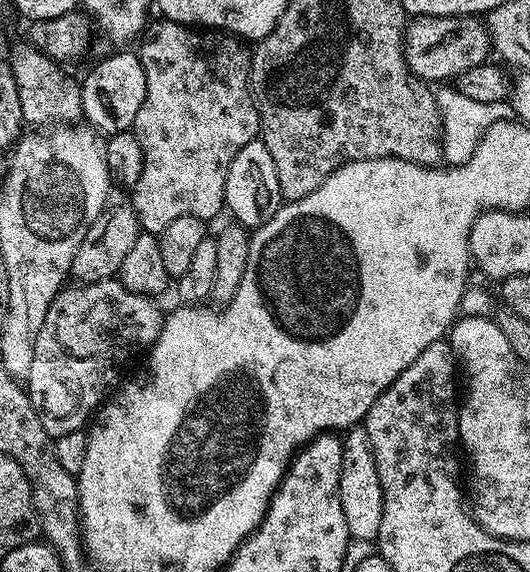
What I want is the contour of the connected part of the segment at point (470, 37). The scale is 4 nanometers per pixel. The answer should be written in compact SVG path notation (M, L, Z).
M415 16L407 23L404 47L408 66L427 82L453 82L464 70L487 63L492 52L490 32L478 16Z

